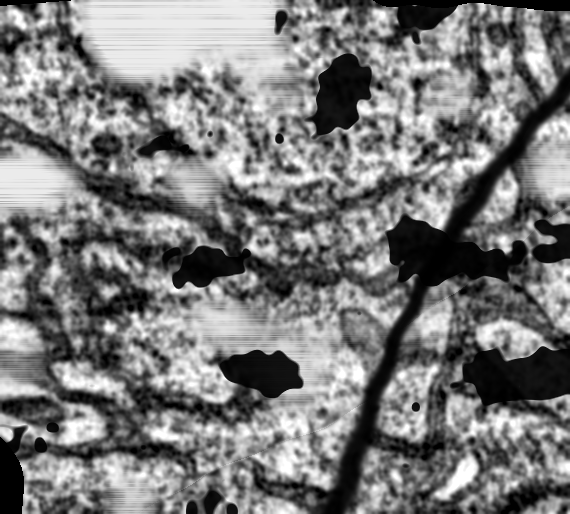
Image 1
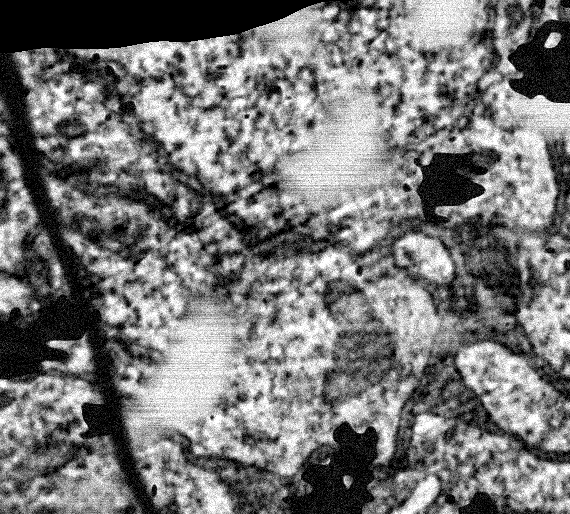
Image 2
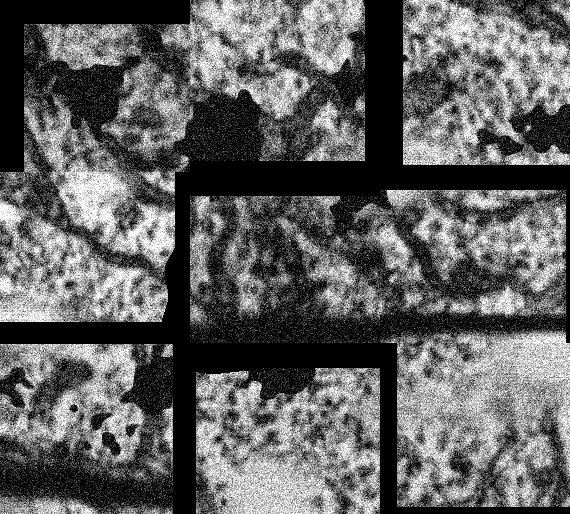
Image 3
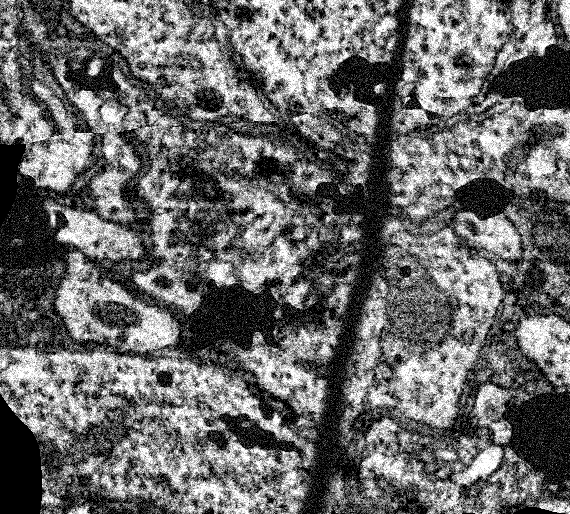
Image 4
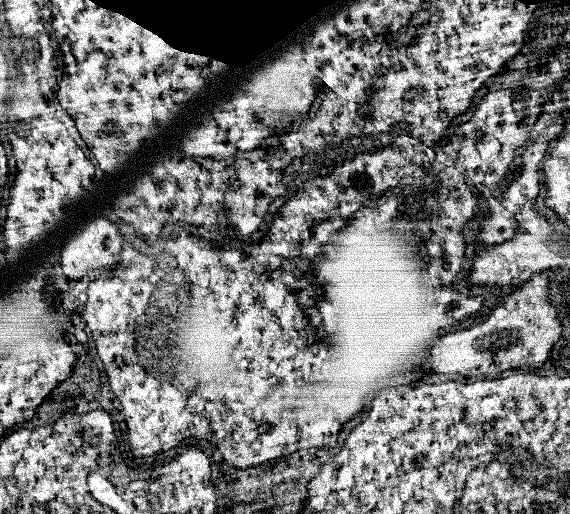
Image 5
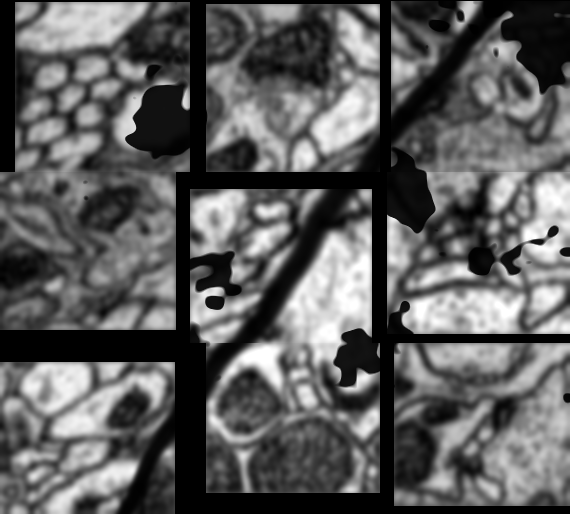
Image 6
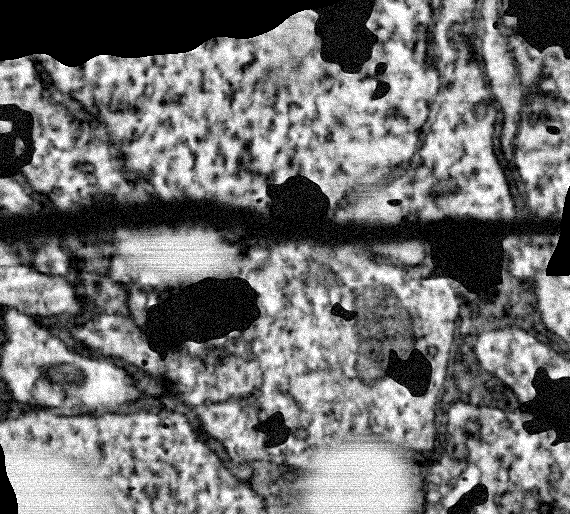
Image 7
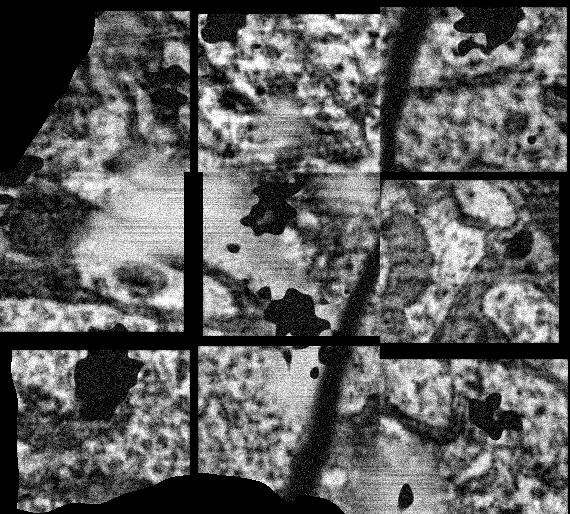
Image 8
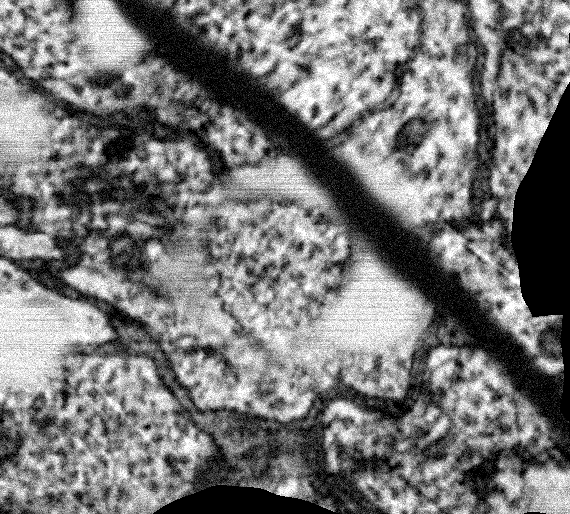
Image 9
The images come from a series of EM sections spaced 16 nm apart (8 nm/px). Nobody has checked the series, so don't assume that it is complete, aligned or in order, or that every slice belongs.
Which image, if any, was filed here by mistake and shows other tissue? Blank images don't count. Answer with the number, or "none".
6

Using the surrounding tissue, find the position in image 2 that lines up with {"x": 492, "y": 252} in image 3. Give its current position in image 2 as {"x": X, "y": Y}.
{"x": 311, "y": 220}

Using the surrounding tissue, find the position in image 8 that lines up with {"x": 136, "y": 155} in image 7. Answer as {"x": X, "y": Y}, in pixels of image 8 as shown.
{"x": 325, "y": 52}

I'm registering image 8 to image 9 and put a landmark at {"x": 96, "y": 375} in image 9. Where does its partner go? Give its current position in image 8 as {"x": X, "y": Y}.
{"x": 216, "y": 359}

